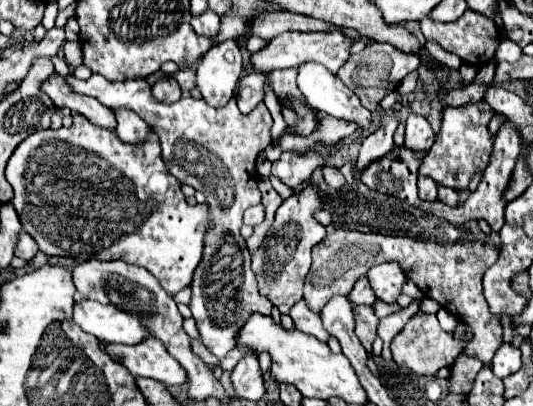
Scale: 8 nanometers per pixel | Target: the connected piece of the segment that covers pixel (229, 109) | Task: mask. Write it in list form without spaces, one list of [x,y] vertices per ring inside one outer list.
[[[65,75],[65,83],[81,95],[95,97],[105,107],[119,109],[121,105],[135,111],[159,137],[163,161],[173,177],[181,183],[203,191],[211,209],[211,229],[207,233],[203,261],[195,269],[191,283],[191,311],[197,321],[203,345],[213,351],[221,361],[227,351],[233,349],[235,333],[239,325],[251,317],[251,313],[271,313],[273,303],[263,297],[257,289],[257,277],[251,269],[251,255],[247,253],[245,239],[239,229],[243,225],[243,211],[251,205],[261,203],[261,193],[257,189],[255,157],[261,149],[271,143],[273,119],[265,103],[259,103],[249,115],[243,115],[237,101],[231,99],[225,107],[211,107],[203,99],[183,97],[177,103],[157,103],[151,97],[151,85],[145,79],[111,83],[105,77],[91,75],[89,79],[77,79],[75,75]]]

